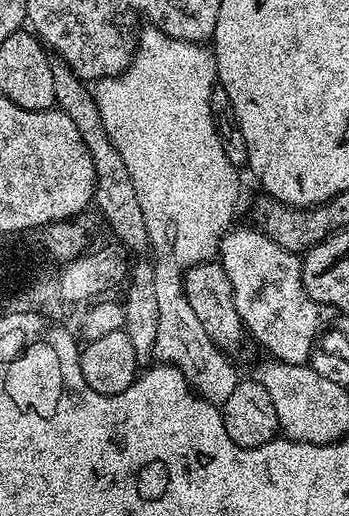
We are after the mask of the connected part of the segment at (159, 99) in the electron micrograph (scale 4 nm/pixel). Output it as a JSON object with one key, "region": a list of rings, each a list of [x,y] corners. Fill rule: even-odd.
{"region":[[[152,25],[146,26],[146,31],[137,39],[137,51],[132,52],[129,68],[133,75],[129,75],[129,83],[116,83],[112,79],[102,79],[96,84],[95,98],[97,108],[103,117],[103,125],[115,145],[119,149],[119,157],[123,157],[123,165],[127,165],[127,177],[131,177],[131,185],[135,189],[135,197],[139,197],[139,209],[143,209],[143,221],[149,230],[149,247],[155,252],[155,258],[165,263],[181,263],[191,253],[197,255],[201,263],[208,263],[218,254],[221,246],[221,236],[226,234],[229,221],[237,209],[237,198],[241,195],[241,183],[237,180],[238,168],[227,161],[227,153],[223,153],[221,135],[211,117],[211,93],[214,87],[218,86],[217,60],[214,59],[212,50],[208,46],[199,43],[189,43],[185,39],[172,39],[169,35]]]}

